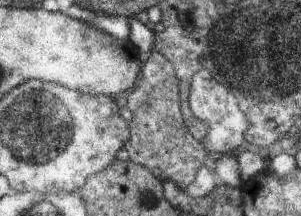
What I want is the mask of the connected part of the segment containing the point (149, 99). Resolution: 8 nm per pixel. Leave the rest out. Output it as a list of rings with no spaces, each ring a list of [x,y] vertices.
[[[152,48],[144,63],[140,82],[136,83],[134,90],[120,98],[124,106],[134,113],[129,125],[131,136],[124,148],[128,151],[128,160],[147,167],[156,178],[187,187],[195,181],[197,173],[204,167],[204,158],[208,152],[205,146],[202,146],[202,152],[196,152],[196,140],[186,130],[180,114],[178,78],[172,65],[159,50]]]

